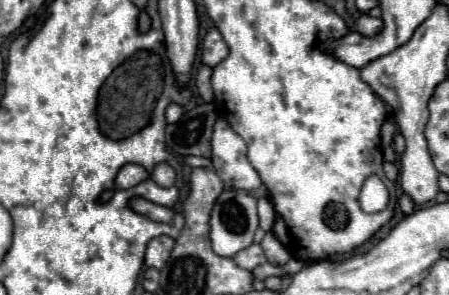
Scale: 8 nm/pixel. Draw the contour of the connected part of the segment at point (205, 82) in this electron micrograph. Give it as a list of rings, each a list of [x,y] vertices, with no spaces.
[[[201,65],[197,71],[197,79],[195,79],[197,91],[203,97],[203,101],[211,101],[213,99],[213,89],[211,89],[211,67]]]

